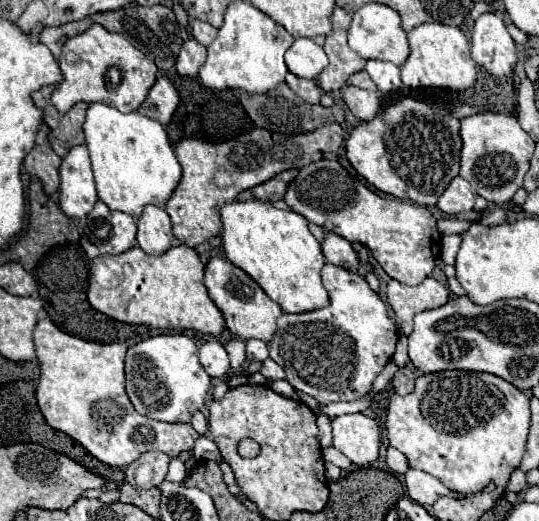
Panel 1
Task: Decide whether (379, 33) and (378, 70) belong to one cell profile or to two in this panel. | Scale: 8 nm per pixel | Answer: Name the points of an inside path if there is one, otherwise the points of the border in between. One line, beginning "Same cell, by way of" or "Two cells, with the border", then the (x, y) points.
Two cells, with the border (366, 61), (370, 59), (384, 60), (393, 62), (393, 64), (396, 64), (400, 67)

